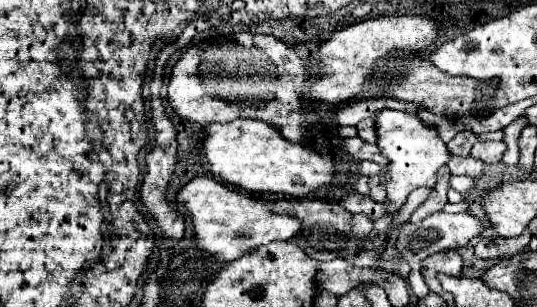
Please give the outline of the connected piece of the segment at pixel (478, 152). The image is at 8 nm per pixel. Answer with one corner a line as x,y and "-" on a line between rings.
478,141
472,147
472,157
480,159
484,163
498,163
502,159
502,153
506,149
504,141

